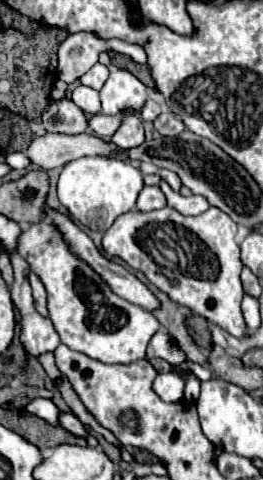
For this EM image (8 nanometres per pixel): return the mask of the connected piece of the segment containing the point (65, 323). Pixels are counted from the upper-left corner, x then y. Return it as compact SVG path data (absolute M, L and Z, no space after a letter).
M51 222L33 224L23 230L17 252L29 262L31 270L41 278L47 288L49 296L49 318L65 346L75 352L81 352L93 360L103 364L131 364L135 360L149 360L158 373L176 372L183 378L188 373L195 374L201 381L212 379L213 372L210 368L191 362L187 359L179 367L171 366L163 359L148 359L147 344L161 328L157 318L147 312L145 308L131 304L117 294L109 292L109 286L87 266L77 260L67 244L61 240L61 234L51 226Z

